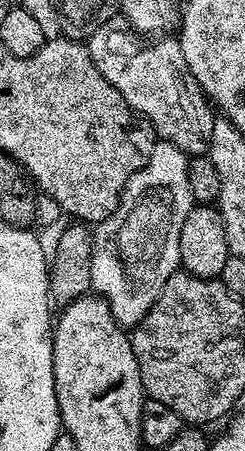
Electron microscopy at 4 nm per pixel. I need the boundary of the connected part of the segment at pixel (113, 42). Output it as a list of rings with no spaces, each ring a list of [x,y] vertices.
[[[113,25],[100,26],[87,40],[89,55],[95,68],[103,72],[103,80],[116,88],[136,114],[153,125],[158,139],[175,143],[187,156],[204,155],[209,149],[215,110],[195,76],[191,76],[180,41],[173,37],[148,42],[124,25]]]

